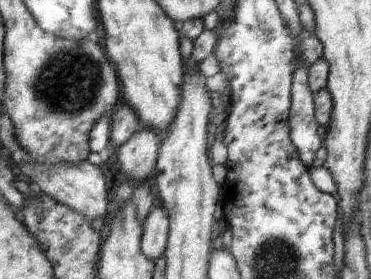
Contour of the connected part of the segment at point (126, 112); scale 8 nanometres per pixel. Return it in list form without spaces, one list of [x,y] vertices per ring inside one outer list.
[[[122,100],[119,102],[117,107],[113,110],[112,121],[111,121],[111,141],[99,152],[99,155],[104,162],[107,161],[109,156],[113,153],[113,149],[119,148],[137,129],[141,129],[139,123],[139,117],[135,115],[135,111],[124,103]]]

